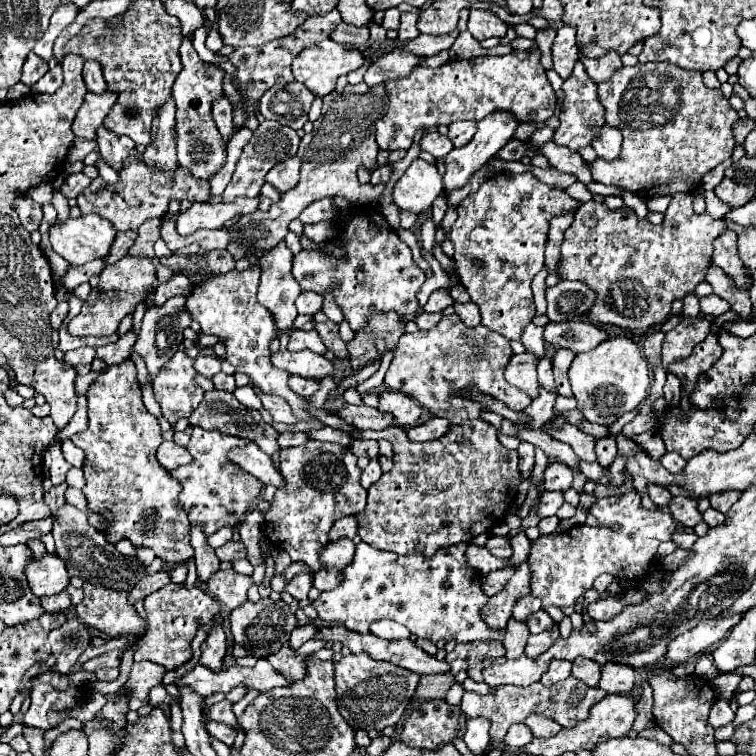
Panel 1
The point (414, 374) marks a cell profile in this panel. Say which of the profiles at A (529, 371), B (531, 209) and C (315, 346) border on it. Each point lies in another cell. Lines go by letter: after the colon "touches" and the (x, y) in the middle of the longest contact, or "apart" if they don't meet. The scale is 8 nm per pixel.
A: touches (512, 384)
B: touches (495, 331)
C: apart

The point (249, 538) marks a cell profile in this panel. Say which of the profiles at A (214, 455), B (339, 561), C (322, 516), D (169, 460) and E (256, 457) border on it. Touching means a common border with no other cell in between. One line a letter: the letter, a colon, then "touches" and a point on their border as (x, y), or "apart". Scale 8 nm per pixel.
A: touches (245, 514)
B: apart
C: touches (263, 524)
D: apart
E: apart

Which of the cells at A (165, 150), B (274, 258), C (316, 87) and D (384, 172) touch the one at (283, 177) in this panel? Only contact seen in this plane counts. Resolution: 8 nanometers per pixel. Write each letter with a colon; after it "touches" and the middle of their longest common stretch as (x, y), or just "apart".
A: apart
B: apart
C: apart
D: apart

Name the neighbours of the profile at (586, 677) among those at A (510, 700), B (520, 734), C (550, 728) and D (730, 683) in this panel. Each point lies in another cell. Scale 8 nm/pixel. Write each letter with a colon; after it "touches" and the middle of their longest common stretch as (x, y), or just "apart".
A: touches (583, 682)
B: apart
C: apart
D: apart

